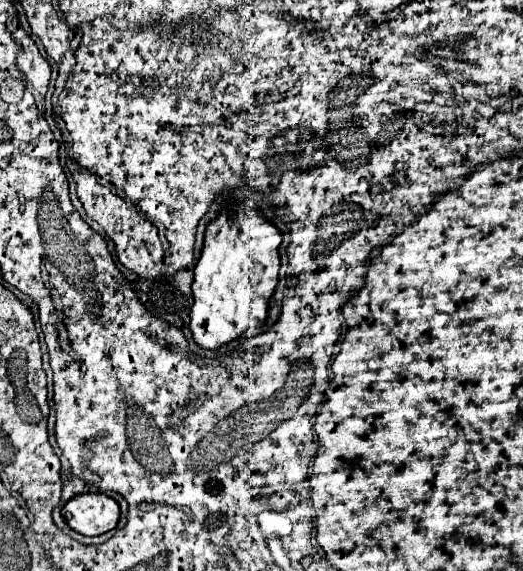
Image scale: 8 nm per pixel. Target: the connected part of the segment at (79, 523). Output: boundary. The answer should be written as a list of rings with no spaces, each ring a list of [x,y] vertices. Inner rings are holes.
[[[83,493],[63,507],[65,521],[81,535],[101,535],[117,527],[119,503],[103,493]]]

